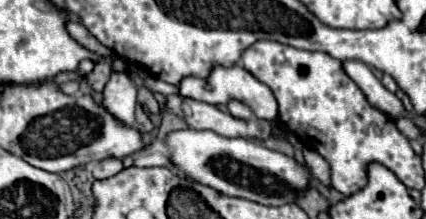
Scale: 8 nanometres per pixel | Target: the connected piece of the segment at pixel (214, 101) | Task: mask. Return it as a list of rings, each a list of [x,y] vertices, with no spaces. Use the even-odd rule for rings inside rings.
[[[215,65],[209,73],[209,77],[201,79],[201,77],[185,77],[179,83],[179,95],[181,97],[189,97],[189,99],[197,99],[203,103],[211,103],[211,105],[227,105],[231,99],[237,99],[245,105],[249,105],[255,113],[255,117],[259,119],[267,119],[267,121],[275,121],[277,117],[277,101],[273,91],[263,85],[259,79],[255,79],[251,73],[247,73],[247,69],[243,69],[241,65],[233,65],[233,67],[223,67],[223,65]]]

